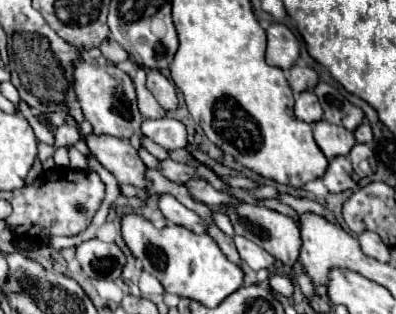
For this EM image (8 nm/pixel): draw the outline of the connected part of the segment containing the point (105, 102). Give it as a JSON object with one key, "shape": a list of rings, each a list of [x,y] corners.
{"shape":[[[79,60],[75,64],[75,92],[77,92],[79,106],[85,118],[93,126],[93,134],[129,138],[133,132],[141,128],[143,116],[137,108],[133,80],[115,64],[109,64],[107,68],[99,68],[99,66],[89,64],[87,60]]]}

